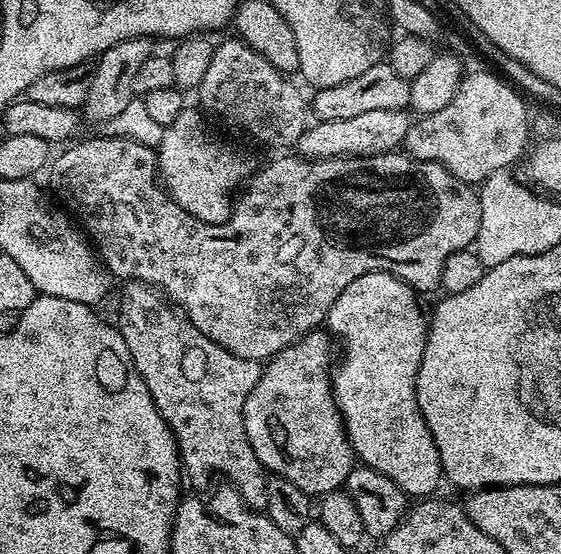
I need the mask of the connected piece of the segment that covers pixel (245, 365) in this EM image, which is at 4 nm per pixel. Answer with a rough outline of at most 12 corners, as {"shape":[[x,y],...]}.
{"shape":[[142,280],[115,327],[188,479],[264,510],[243,406],[262,365]]}

